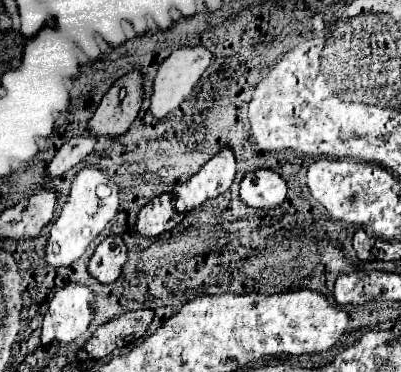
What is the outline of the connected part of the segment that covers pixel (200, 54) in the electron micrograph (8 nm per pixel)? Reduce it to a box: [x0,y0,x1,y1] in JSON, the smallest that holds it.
[151,45,211,119]

